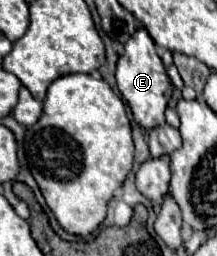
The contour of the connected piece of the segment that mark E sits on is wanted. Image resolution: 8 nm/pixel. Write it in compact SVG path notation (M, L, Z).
M139 28L127 42L125 42L125 50L117 60L117 88L121 92L121 96L127 100L133 118L147 130L147 126L159 126L159 122L165 122L165 108L167 102L171 98L171 80L165 72L165 66L161 62L161 58L157 56L155 50L155 42L149 36L147 28Z

